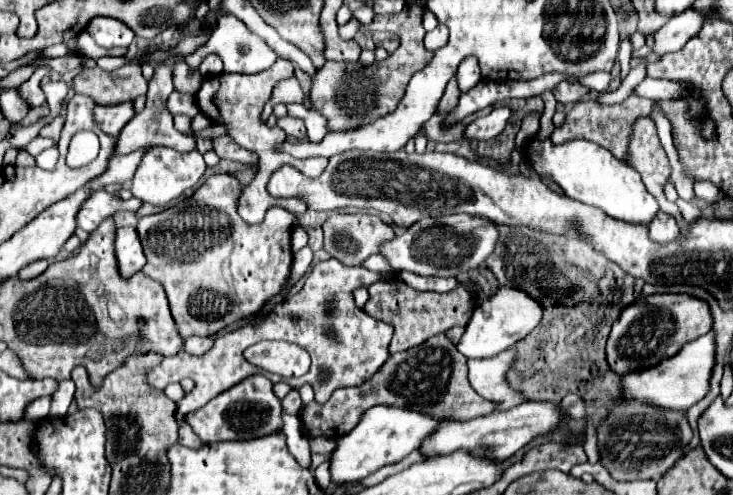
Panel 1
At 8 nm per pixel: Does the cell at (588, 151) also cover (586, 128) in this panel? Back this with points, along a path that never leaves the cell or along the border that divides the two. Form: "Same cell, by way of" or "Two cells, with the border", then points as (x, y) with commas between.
Two cells, with the border (551, 137), (555, 144), (563, 144), (563, 142), (575, 140), (575, 138), (590, 140), (609, 150), (611, 154), (615, 155), (615, 158), (626, 162)

